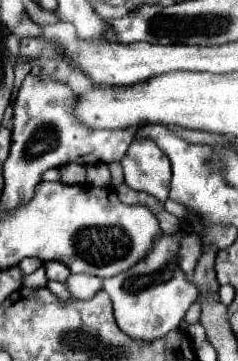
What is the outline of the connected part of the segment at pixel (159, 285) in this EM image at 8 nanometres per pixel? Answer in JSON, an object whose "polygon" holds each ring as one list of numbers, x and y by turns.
{"polygon":[[166,233,162,235,162,241,154,245,154,251,134,265,134,269,118,273,118,277,104,279,104,291,114,303,118,327,134,341,154,341,166,337,178,327,188,307,194,303,194,293,198,293,196,285,188,283,186,277,182,277,182,269,178,269,178,241,174,241,174,235]]}

